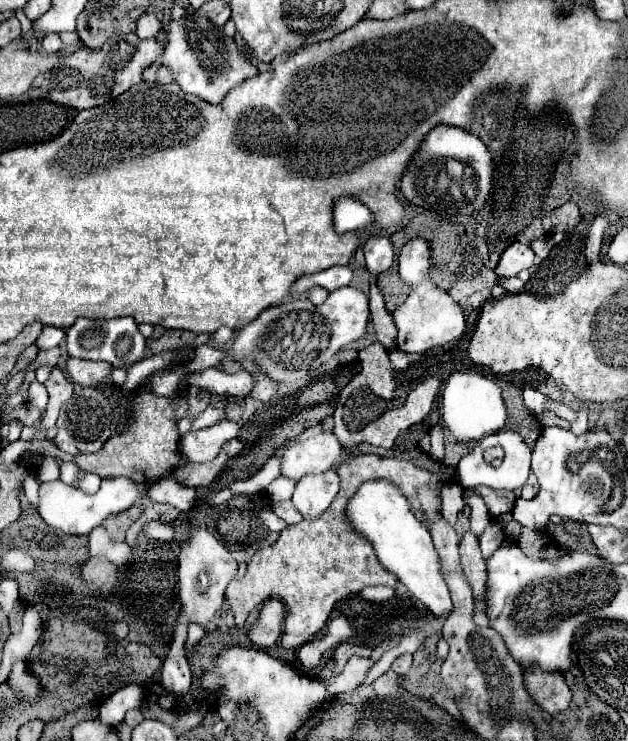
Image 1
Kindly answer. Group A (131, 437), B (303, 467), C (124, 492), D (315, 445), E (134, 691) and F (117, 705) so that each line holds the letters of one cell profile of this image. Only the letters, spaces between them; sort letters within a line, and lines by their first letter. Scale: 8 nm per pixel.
A
B D
C
E F

